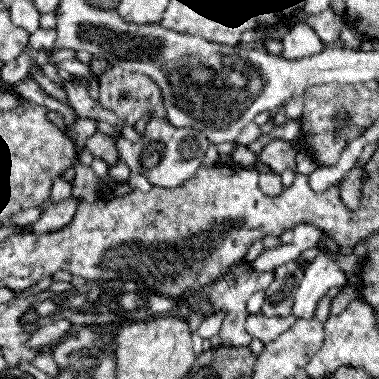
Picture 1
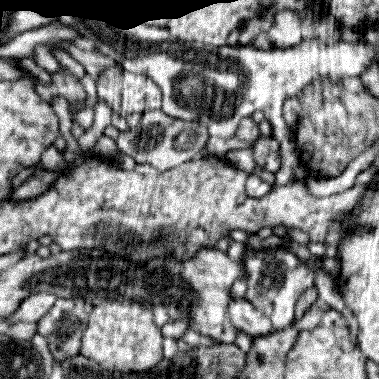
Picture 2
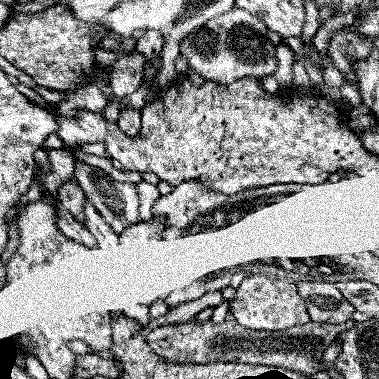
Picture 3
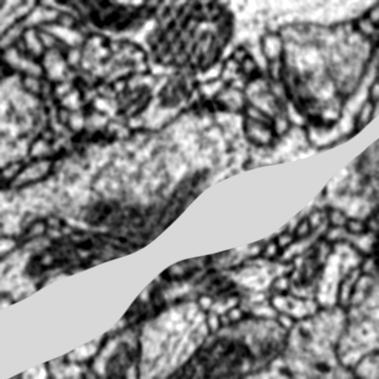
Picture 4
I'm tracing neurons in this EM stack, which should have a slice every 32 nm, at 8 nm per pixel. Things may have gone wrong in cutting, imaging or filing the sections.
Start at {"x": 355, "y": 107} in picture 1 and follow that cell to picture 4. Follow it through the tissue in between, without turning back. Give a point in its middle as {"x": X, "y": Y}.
{"x": 320, "y": 63}

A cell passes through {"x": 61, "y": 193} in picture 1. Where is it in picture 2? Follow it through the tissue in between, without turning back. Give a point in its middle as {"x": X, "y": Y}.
{"x": 52, "y": 160}

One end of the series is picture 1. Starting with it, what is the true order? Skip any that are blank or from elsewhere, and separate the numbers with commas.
1, 4, 2, 3

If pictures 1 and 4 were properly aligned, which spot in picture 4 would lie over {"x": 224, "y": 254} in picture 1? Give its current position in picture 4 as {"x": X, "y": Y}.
{"x": 239, "y": 252}

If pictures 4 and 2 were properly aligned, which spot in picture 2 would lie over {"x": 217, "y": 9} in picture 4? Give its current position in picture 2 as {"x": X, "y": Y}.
{"x": 239, "y": 65}

